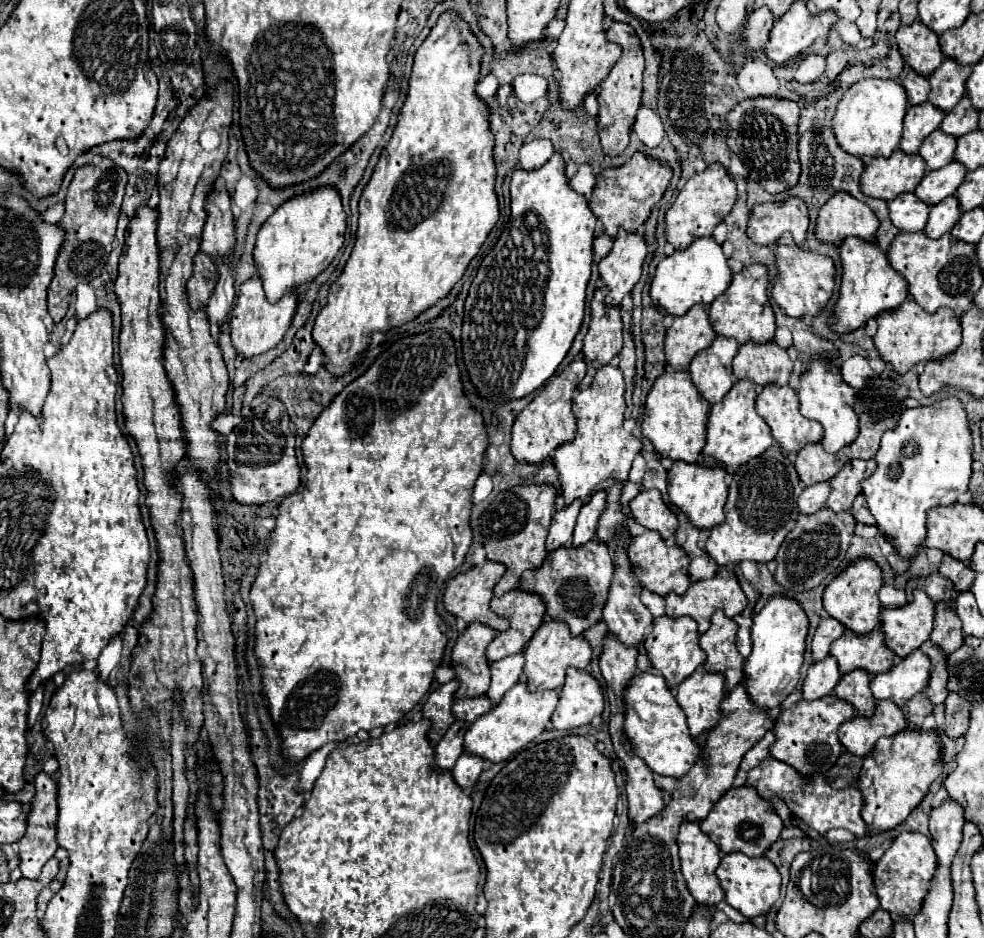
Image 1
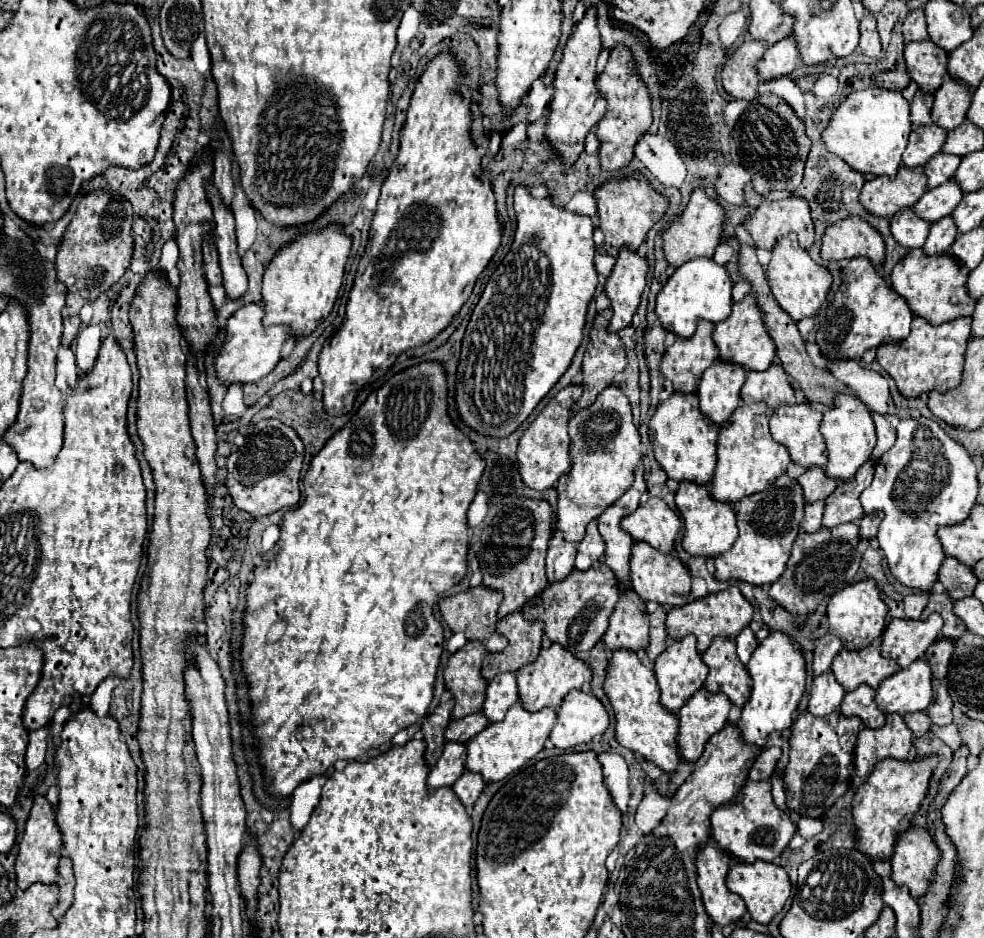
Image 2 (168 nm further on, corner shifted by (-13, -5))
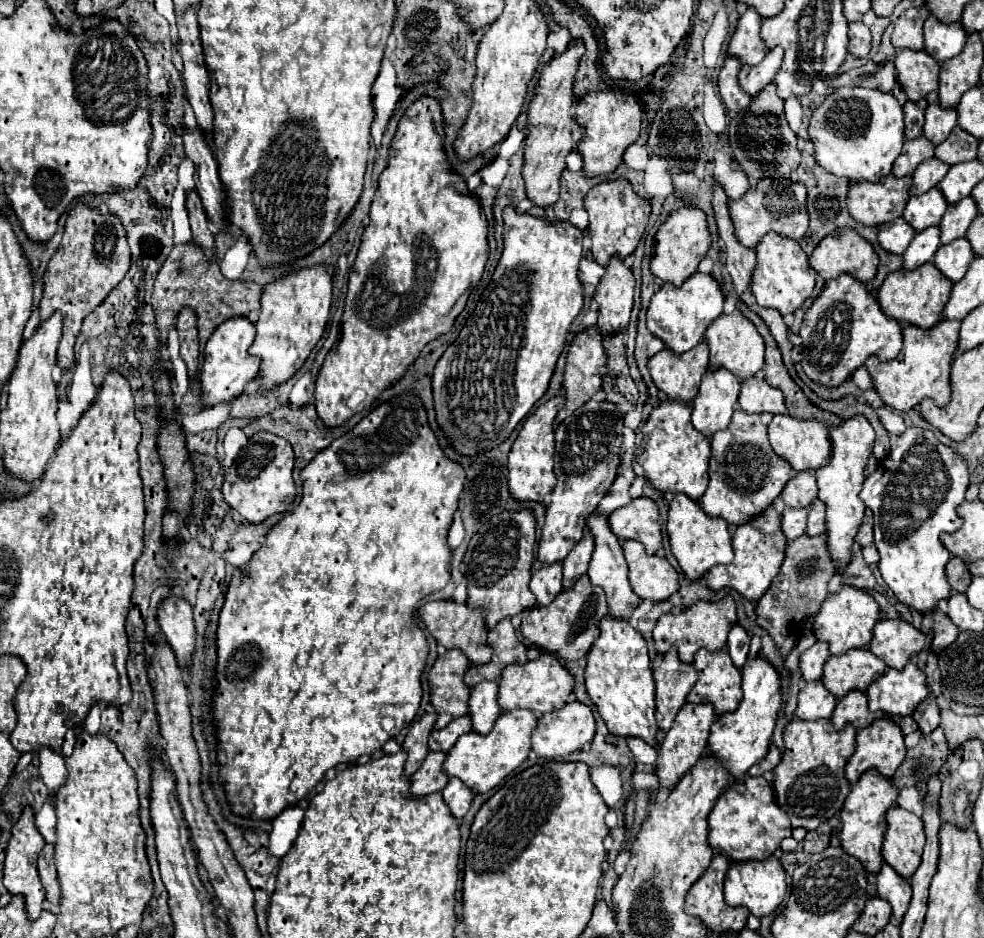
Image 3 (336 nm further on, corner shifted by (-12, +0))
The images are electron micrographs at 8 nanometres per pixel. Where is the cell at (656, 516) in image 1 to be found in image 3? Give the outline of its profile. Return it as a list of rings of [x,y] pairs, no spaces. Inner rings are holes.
[[[647,497],[633,499],[629,505],[613,511],[607,519],[609,529],[619,539],[635,539],[645,545],[649,555],[661,551],[661,523],[659,523],[659,509],[655,501]]]

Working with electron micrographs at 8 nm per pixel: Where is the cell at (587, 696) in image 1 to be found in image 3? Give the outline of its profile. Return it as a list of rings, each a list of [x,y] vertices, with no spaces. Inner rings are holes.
[[[567,703],[563,709],[557,709],[555,713],[545,713],[537,721],[537,729],[531,735],[531,751],[541,759],[557,759],[563,755],[569,755],[573,751],[579,751],[585,743],[589,743],[595,735],[595,719],[587,705],[583,703]]]

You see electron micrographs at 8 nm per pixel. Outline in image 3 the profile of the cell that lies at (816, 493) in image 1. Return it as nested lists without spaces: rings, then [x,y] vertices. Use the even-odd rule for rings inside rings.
[[[785,507],[781,513],[781,527],[783,527],[783,535],[787,541],[793,541],[795,537],[801,537],[805,533],[805,517],[807,517],[809,509],[789,509]]]

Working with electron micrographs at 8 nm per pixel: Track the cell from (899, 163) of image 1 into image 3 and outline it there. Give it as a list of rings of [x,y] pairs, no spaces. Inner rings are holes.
[[[885,177],[879,183],[869,185],[853,183],[847,193],[847,209],[851,217],[869,227],[877,227],[883,223],[889,223],[903,213],[903,205],[909,199],[909,185],[911,177]]]

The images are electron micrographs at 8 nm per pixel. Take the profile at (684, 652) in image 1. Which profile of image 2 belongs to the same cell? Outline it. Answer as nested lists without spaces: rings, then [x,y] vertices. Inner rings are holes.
[[[692,634],[680,638],[680,640],[670,640],[668,648],[656,658],[656,666],[654,666],[656,678],[658,678],[658,686],[662,690],[660,702],[672,710],[678,712],[686,700],[698,690],[698,686],[702,686],[706,682],[708,676],[708,666],[704,664],[700,652],[696,650],[696,638]]]

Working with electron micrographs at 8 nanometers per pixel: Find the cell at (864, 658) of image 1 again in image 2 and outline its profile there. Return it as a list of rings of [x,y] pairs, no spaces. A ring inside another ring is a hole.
[[[866,646],[860,650],[840,650],[840,654],[834,658],[832,668],[838,682],[844,686],[846,692],[856,690],[862,682],[878,688],[882,680],[886,680],[890,674],[896,674],[900,670],[898,662],[884,658],[880,654],[878,646]]]

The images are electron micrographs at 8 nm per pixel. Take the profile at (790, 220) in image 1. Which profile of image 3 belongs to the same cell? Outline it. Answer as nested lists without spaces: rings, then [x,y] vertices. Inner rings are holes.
[[[769,177],[761,179],[741,199],[729,199],[729,215],[733,219],[737,241],[753,249],[757,241],[761,241],[761,237],[769,231],[775,231],[783,237],[799,241],[805,235],[805,229],[809,227],[805,201],[807,201],[807,191],[803,183],[793,183],[791,187],[787,187],[787,191],[775,193],[775,179],[769,179]]]

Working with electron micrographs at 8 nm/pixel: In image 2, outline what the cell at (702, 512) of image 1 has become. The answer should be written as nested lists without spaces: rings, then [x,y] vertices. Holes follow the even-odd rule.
[[[680,482],[676,492],[676,506],[684,520],[684,540],[682,546],[694,556],[718,556],[736,542],[738,526],[736,526],[736,512],[728,502],[716,502],[710,490],[696,482]]]

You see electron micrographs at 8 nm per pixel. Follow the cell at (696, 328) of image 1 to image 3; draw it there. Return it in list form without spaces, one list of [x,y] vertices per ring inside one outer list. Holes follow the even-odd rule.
[[[703,341],[697,349],[691,349],[681,357],[673,357],[669,349],[663,349],[647,361],[647,367],[657,389],[661,389],[669,399],[691,403],[699,393],[699,383],[707,371],[707,363],[709,349],[705,349]]]

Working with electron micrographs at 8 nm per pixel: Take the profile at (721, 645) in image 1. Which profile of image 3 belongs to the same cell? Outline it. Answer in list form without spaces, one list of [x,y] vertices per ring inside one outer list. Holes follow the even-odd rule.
[[[719,649],[717,653],[697,653],[693,661],[697,669],[697,683],[687,695],[689,703],[711,703],[715,715],[735,711],[743,693],[741,693],[741,671],[729,661],[729,653]]]

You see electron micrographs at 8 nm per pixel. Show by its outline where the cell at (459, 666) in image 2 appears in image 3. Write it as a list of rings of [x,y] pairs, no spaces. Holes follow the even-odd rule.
[[[455,649],[447,651],[433,663],[427,681],[429,681],[431,705],[437,711],[435,729],[443,729],[447,723],[467,713],[469,689],[465,689],[463,683],[467,667],[469,661],[465,661],[465,657],[461,657],[461,653],[457,653]]]

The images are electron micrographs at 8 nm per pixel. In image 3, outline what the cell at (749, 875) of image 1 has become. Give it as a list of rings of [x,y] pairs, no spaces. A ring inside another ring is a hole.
[[[765,857],[761,861],[741,861],[733,863],[725,877],[725,903],[731,907],[745,907],[755,917],[763,917],[773,913],[785,897],[787,883],[785,883],[785,871],[777,857]]]

